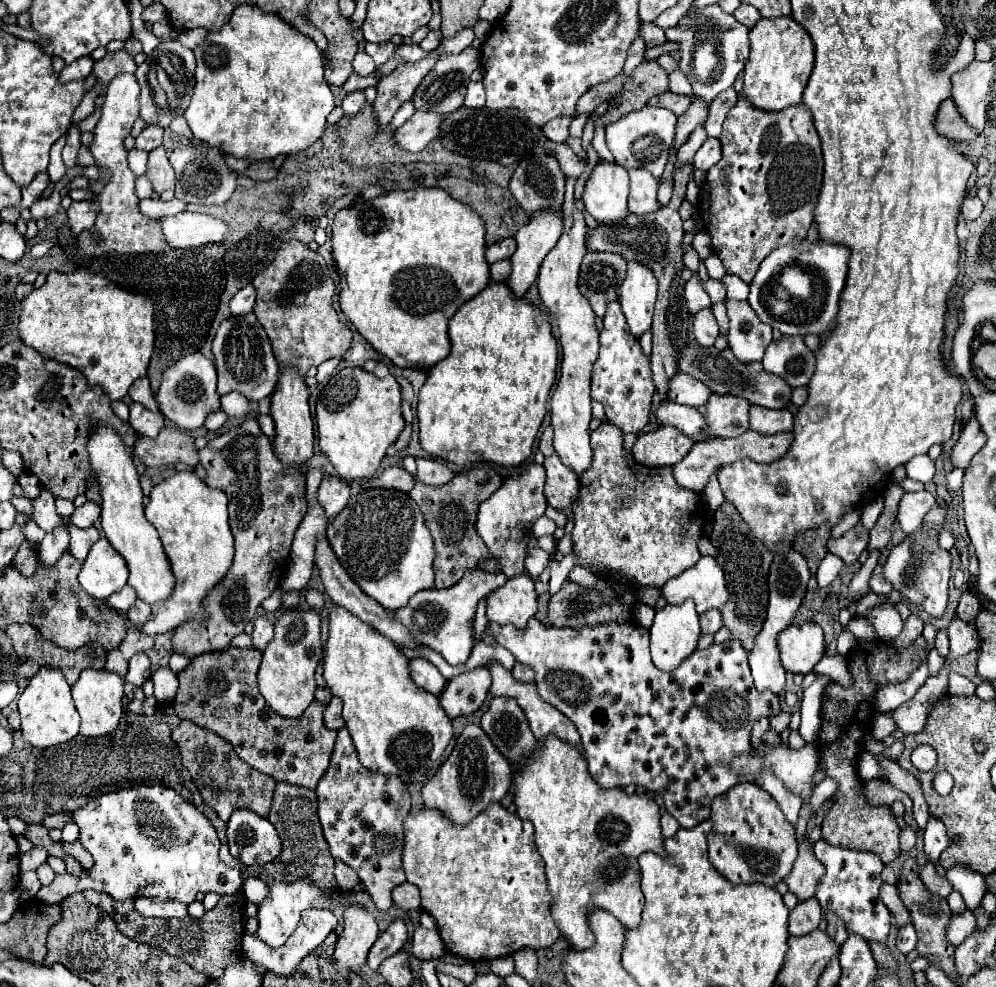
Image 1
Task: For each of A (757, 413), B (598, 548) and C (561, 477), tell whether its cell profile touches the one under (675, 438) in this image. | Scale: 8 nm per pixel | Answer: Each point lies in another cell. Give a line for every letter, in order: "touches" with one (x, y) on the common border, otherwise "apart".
A: apart
B: touches (647, 466)
C: apart

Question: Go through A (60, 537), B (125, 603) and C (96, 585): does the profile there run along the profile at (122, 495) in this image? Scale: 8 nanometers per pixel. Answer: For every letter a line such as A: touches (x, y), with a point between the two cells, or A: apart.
A: apart
B: touches (134, 589)
C: touches (121, 556)

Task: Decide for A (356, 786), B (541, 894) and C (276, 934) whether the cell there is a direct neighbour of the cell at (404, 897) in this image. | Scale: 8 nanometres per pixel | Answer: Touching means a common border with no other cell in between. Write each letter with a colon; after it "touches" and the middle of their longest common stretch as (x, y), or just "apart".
A: touches (393, 889)
B: touches (418, 891)
C: apart

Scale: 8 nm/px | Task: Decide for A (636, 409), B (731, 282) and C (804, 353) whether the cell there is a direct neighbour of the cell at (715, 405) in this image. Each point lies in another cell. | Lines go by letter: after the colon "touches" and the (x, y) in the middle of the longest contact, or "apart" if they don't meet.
A: apart
B: apart
C: apart

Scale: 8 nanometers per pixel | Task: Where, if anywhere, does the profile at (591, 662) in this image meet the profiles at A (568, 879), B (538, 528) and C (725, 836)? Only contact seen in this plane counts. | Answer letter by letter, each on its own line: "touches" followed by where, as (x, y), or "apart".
A: touches (595, 780)
B: apart
C: touches (718, 796)

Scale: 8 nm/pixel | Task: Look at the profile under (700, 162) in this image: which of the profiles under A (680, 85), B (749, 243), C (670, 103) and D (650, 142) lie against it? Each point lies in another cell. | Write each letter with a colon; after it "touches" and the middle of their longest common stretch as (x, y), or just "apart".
A: apart
B: touches (721, 155)
C: apart
D: apart

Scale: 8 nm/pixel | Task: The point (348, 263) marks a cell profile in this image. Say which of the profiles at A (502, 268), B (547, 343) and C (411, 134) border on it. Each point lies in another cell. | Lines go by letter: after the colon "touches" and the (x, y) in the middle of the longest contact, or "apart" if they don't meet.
A: touches (489, 273)
B: touches (447, 326)
C: apart

